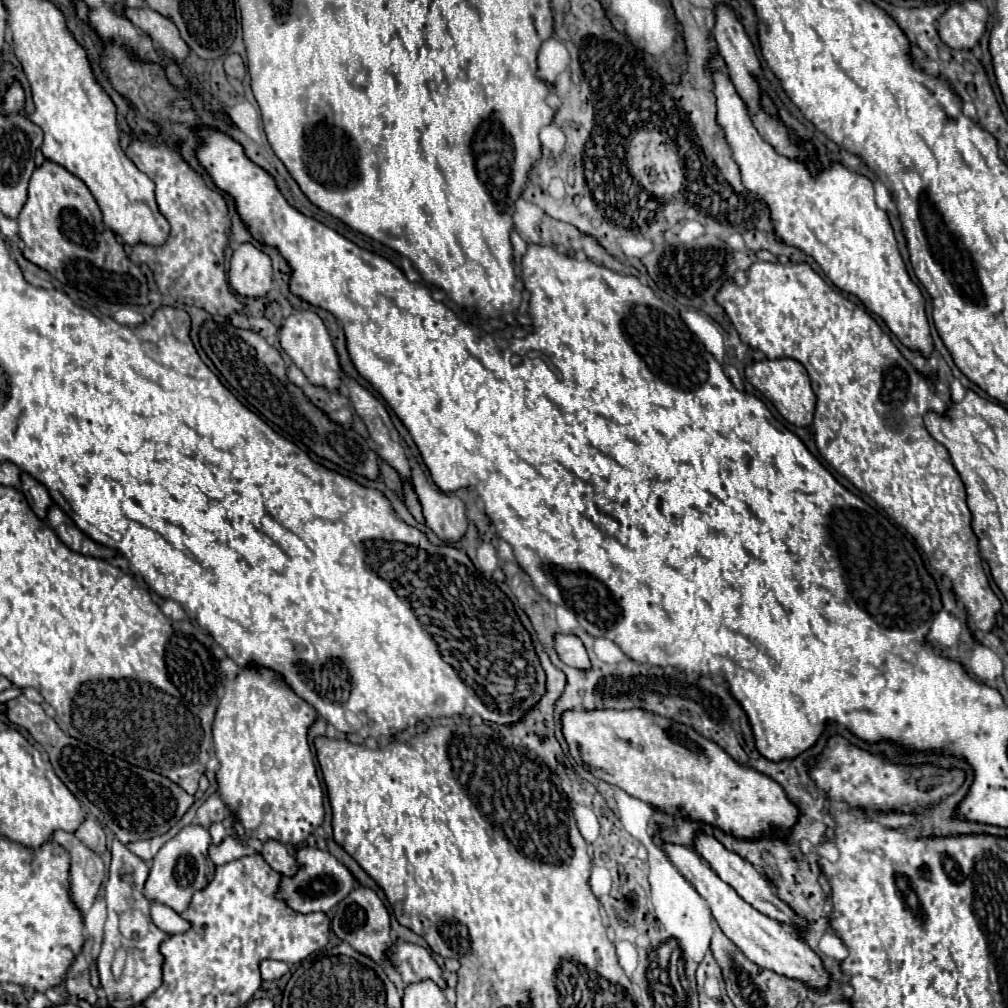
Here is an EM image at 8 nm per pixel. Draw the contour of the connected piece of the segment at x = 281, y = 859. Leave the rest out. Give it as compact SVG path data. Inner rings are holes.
M268 840L264 842L260 854L264 856L264 860L280 874L284 876L292 876L296 874L298 870L298 862L296 862L296 856L294 856L294 850L290 846L284 846L276 840Z

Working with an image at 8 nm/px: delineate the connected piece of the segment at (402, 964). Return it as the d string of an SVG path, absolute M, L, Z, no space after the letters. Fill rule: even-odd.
M398 940L388 952L388 960L394 964L396 972L402 976L402 982L406 986L412 984L412 982L432 980L442 990L446 990L442 970L426 948L422 948L418 944L408 944L408 942Z

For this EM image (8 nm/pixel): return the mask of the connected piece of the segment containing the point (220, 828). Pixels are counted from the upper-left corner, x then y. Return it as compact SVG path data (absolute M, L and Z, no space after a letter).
M214 822L212 826L208 826L208 832L210 832L214 844L220 844L224 840L224 836L228 834L228 830L226 830L226 826L222 822Z

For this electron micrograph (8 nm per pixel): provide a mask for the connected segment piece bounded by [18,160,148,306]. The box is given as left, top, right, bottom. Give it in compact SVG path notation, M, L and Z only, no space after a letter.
M44 160L28 182L28 198L18 216L24 258L46 270L58 282L74 286L88 296L104 296L118 304L148 304L148 282L142 270L130 262L122 242L104 226L100 208L88 186L64 166Z

